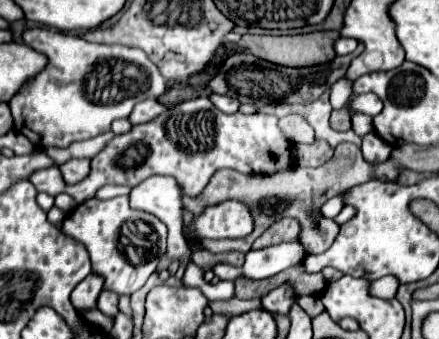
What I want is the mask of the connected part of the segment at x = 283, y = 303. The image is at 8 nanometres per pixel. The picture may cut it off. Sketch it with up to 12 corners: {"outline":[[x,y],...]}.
{"outline":[[281,285],[261,299],[263,310],[284,313],[296,295],[290,285]]}

